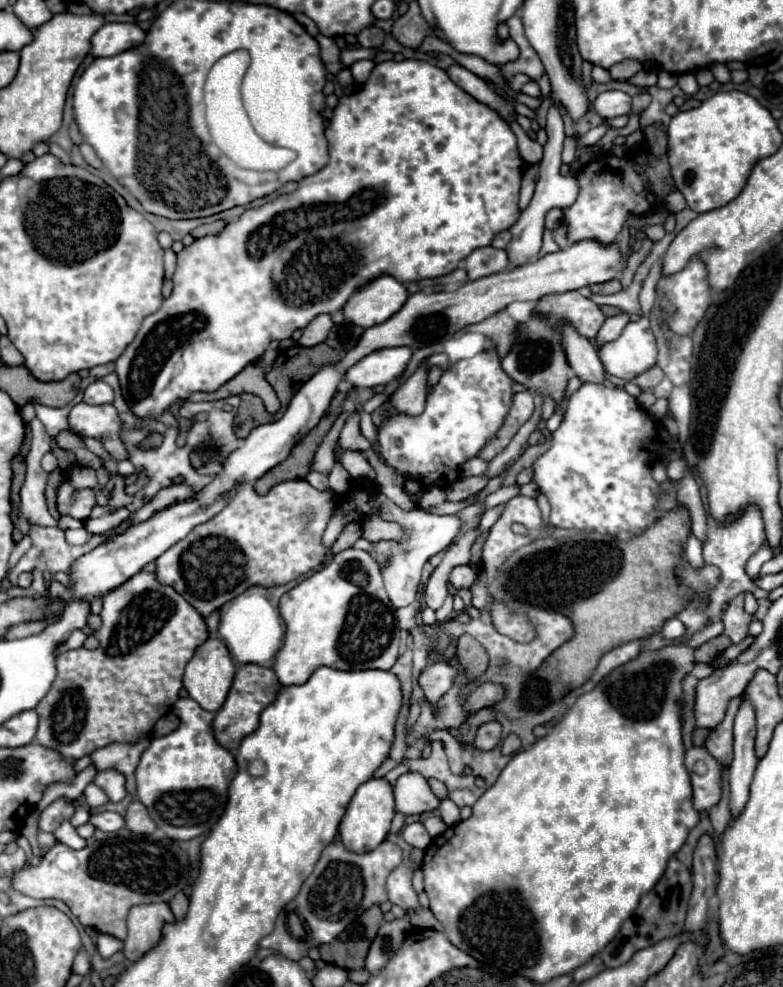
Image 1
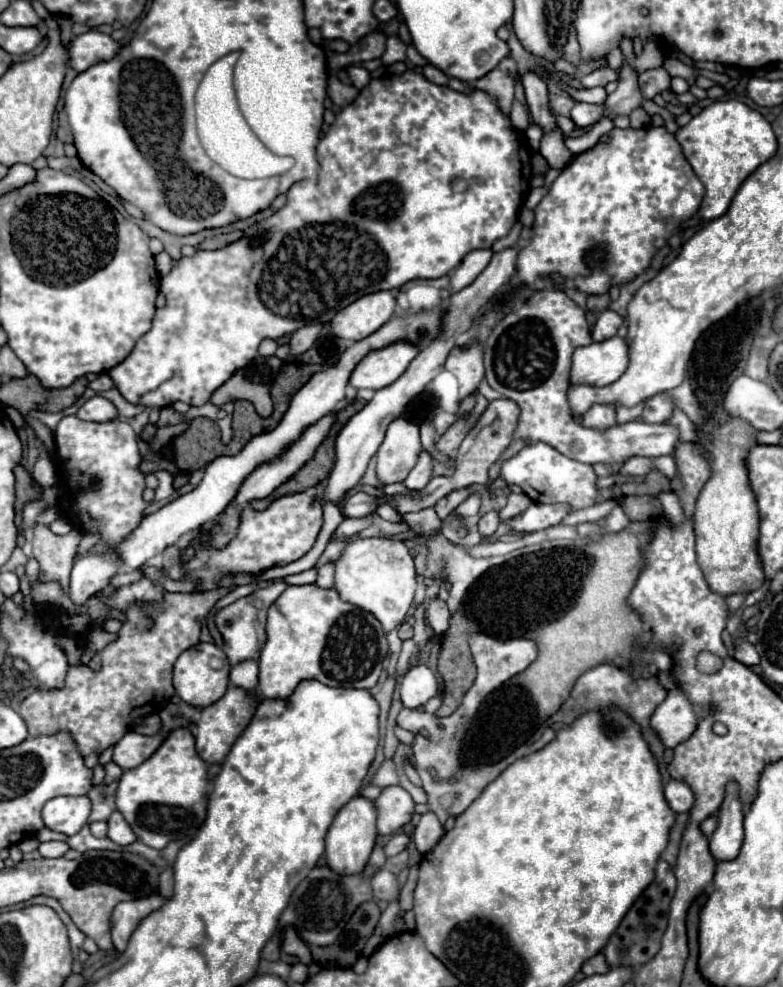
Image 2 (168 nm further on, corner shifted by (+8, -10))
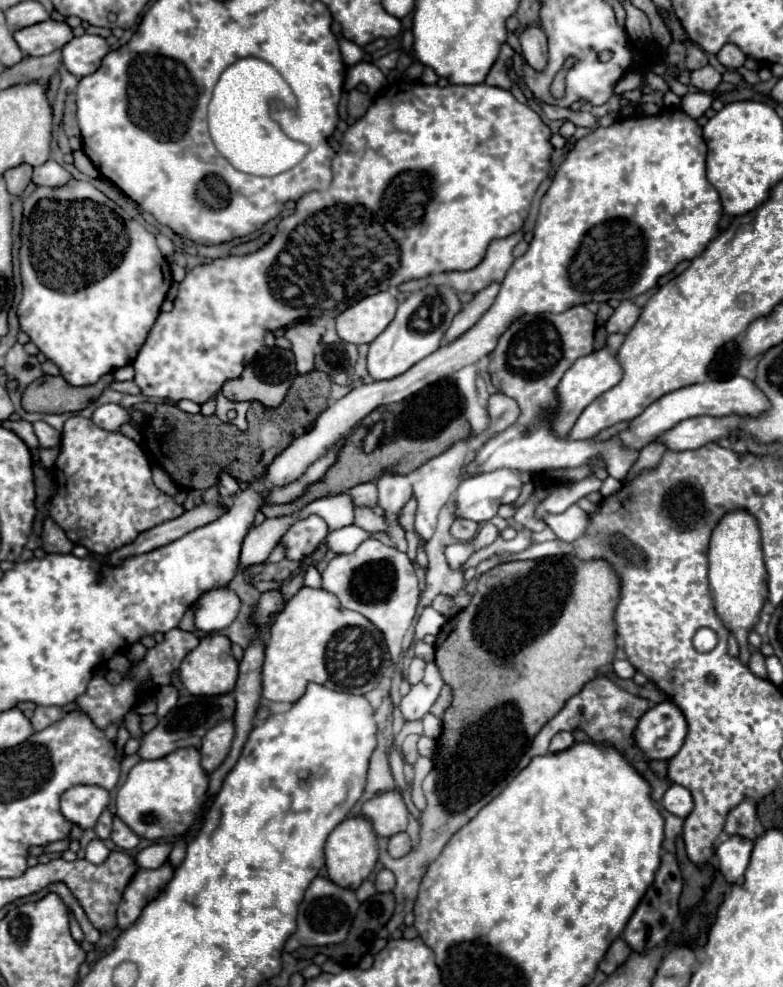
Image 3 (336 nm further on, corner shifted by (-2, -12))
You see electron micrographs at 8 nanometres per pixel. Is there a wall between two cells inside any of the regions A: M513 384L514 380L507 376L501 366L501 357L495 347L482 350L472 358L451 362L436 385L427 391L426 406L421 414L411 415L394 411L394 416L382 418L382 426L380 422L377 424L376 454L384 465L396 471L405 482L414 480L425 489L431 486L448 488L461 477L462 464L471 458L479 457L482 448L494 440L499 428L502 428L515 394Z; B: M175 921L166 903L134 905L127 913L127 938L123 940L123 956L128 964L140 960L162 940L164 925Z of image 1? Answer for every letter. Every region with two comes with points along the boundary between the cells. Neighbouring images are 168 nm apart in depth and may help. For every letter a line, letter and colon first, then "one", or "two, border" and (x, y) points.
A: one
B: one

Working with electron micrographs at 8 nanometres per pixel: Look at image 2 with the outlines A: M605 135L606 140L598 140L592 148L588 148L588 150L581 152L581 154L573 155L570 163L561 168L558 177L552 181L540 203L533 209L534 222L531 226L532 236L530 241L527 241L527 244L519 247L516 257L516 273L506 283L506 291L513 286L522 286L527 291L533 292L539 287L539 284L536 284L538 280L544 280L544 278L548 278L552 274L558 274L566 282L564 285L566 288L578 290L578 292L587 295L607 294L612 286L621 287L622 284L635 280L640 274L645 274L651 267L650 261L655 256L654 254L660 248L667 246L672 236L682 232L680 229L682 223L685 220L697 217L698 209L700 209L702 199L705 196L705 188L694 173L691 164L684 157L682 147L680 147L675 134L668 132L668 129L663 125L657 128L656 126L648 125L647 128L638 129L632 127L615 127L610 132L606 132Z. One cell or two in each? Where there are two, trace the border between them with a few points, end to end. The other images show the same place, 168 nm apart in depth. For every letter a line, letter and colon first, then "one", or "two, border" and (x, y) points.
A: one

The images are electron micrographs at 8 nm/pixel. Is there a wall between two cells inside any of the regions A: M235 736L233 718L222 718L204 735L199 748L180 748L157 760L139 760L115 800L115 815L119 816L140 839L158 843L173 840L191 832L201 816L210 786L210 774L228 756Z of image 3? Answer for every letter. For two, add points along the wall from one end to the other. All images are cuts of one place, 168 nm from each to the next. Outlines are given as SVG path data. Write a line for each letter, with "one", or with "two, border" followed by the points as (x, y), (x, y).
A: two, border (199, 748), (200, 765), (208, 775)

